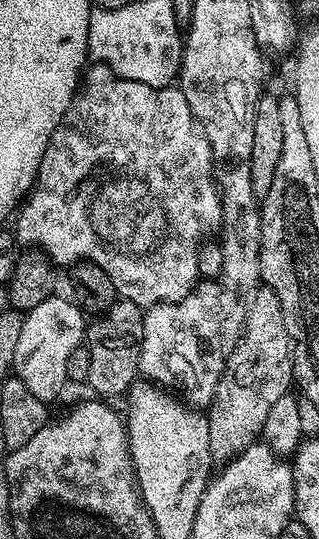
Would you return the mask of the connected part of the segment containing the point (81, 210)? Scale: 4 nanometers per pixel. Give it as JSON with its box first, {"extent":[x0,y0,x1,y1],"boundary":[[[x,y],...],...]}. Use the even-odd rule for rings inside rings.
{"extent":[16,64,221,307],"boundary":[[[90,64],[84,70],[81,84],[77,86],[77,93],[69,104],[69,110],[63,115],[59,127],[53,132],[47,143],[47,151],[43,151],[37,180],[33,182],[33,188],[29,190],[27,200],[20,206],[19,212],[16,214],[16,244],[21,247],[27,245],[23,247],[32,247],[34,250],[44,253],[57,267],[61,267],[61,265],[72,267],[80,262],[90,261],[95,267],[101,267],[103,271],[107,271],[111,283],[124,300],[136,305],[148,307],[181,301],[199,284],[199,257],[205,241],[204,237],[209,237],[212,233],[214,236],[221,228],[221,191],[218,178],[213,176],[213,166],[211,147],[207,143],[205,134],[201,132],[200,125],[194,119],[191,107],[181,94],[180,88],[147,87],[147,83],[139,83],[115,75],[103,64]]]}

